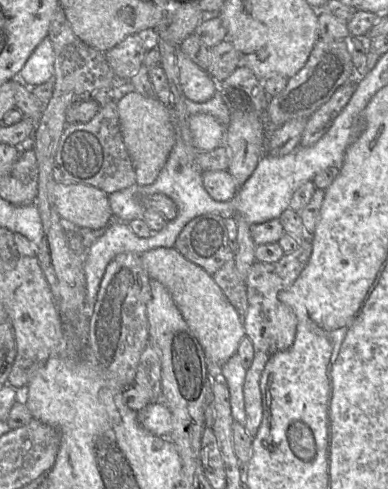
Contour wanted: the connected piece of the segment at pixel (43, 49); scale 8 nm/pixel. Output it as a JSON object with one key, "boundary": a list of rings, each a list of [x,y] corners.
{"boundary":[[[46,36],[34,49],[18,78],[32,88],[43,84],[53,78],[54,74],[54,51],[52,41]]]}

